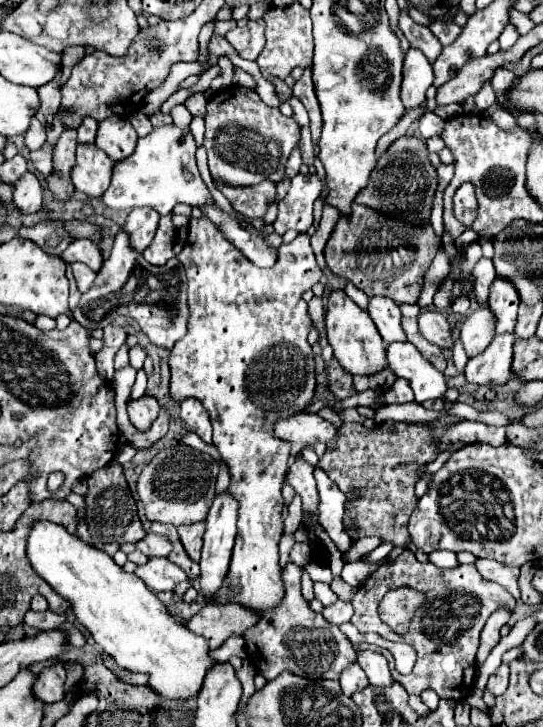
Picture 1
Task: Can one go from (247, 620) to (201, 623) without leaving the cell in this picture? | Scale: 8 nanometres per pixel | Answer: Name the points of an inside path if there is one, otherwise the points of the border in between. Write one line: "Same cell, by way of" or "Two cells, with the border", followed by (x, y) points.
Same cell, by way of (224, 619)

